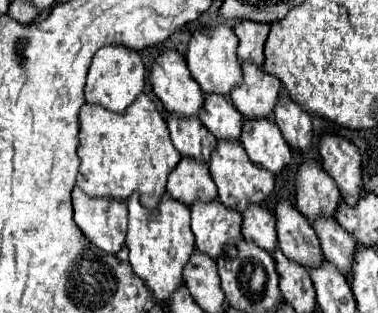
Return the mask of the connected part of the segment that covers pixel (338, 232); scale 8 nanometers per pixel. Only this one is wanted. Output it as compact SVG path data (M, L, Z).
M317 216L311 226L321 242L325 260L335 264L341 274L349 276L349 266L353 264L353 250L357 244L353 236L343 230L343 226L339 226L337 220L331 216Z

